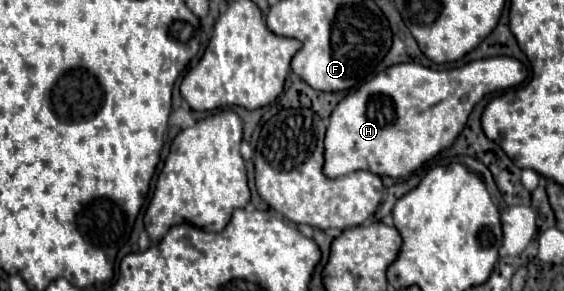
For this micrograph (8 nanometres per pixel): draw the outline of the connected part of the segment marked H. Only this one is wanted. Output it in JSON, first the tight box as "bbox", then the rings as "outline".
{"bbox":[324,56,528,178],"outline":[[[496,56],[486,60],[470,62],[462,68],[452,70],[430,70],[420,64],[396,64],[376,78],[368,80],[354,92],[350,92],[330,116],[324,142],[324,174],[328,178],[342,178],[358,170],[368,170],[378,176],[404,178],[416,172],[424,162],[432,160],[444,148],[452,146],[458,134],[464,130],[472,108],[488,94],[514,88],[526,80],[528,72],[516,58]]]}

